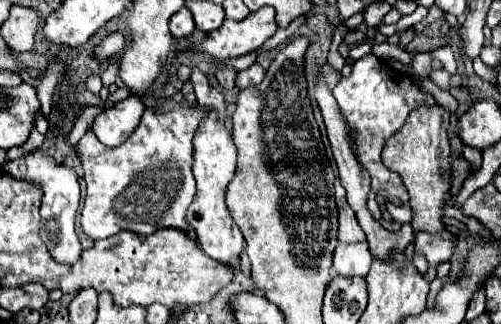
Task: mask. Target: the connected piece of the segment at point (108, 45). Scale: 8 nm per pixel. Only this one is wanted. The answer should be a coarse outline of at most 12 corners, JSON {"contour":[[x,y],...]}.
{"contour":[[121,33],[105,37],[95,47],[99,61],[111,59],[125,49]]}

